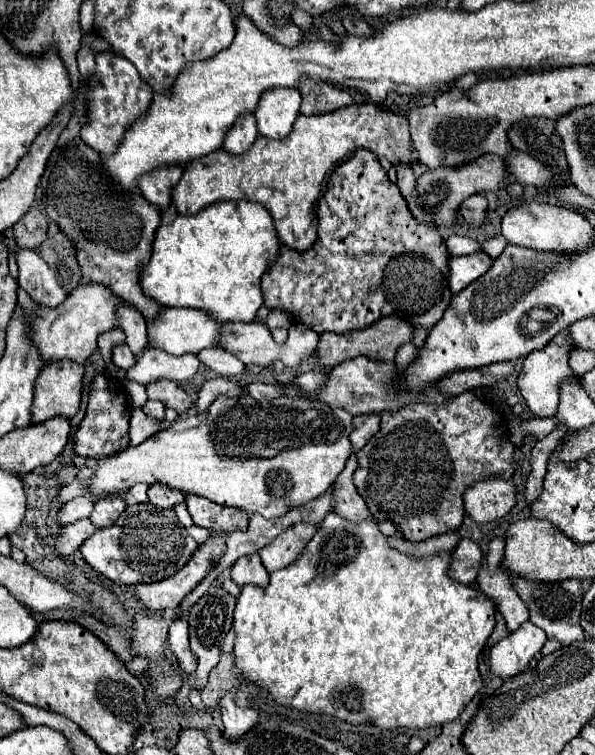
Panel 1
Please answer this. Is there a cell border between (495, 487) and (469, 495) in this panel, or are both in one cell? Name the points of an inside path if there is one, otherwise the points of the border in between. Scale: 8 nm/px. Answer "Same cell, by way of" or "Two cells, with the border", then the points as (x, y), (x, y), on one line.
Same cell, by way of (483, 489)

